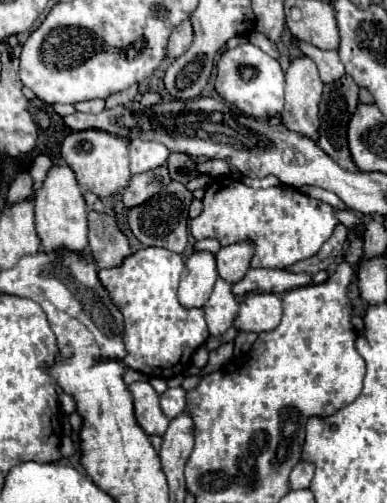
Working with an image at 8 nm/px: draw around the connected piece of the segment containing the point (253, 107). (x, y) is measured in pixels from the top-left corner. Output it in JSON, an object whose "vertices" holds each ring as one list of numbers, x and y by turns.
{"vertices":[[240,44,236,48,228,48,216,66,216,92,234,104,242,114,252,118,268,120,282,112,284,108,284,72,272,56,262,52,254,44]]}

